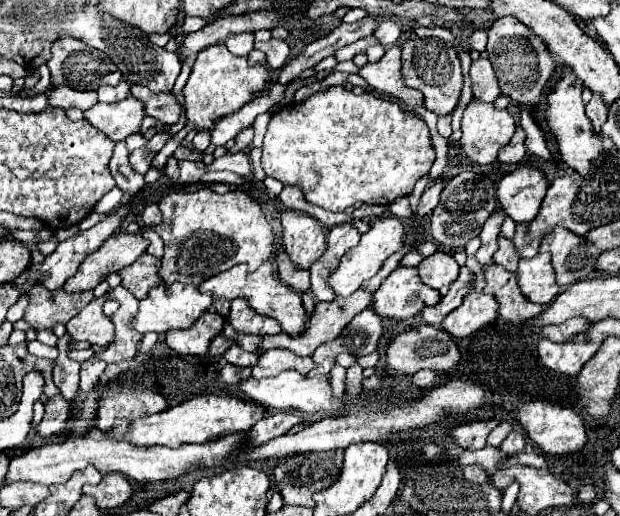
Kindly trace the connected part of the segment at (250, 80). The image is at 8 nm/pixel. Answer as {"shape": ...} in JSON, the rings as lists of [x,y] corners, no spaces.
{"shape":[[[216,44],[200,50],[192,64],[190,78],[184,86],[188,126],[180,132],[180,136],[186,136],[192,128],[212,130],[216,120],[238,112],[242,106],[246,106],[256,96],[260,96],[266,88],[266,78],[268,78],[268,70],[264,66],[250,68],[246,58],[234,56],[232,52],[228,52],[224,44]]]}

